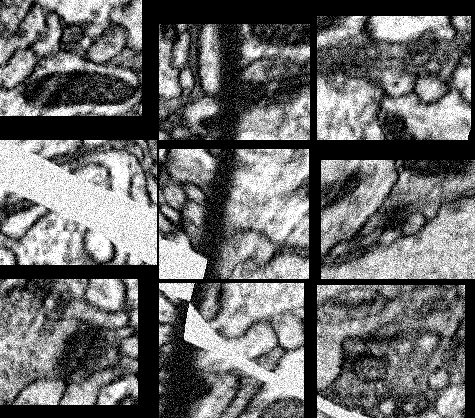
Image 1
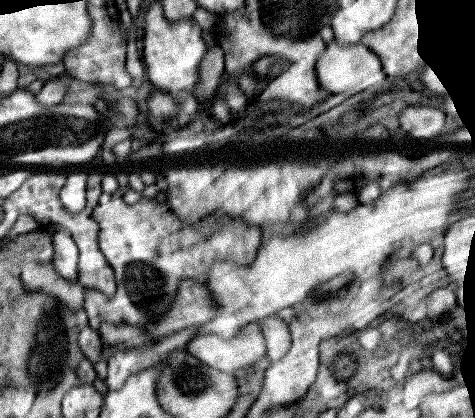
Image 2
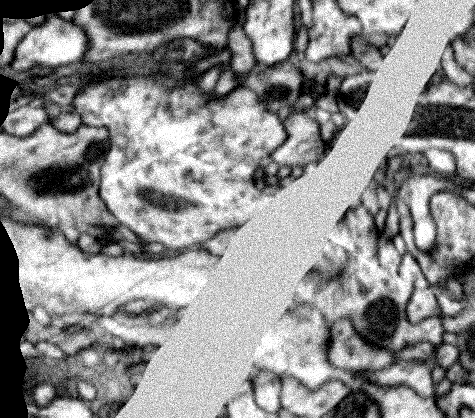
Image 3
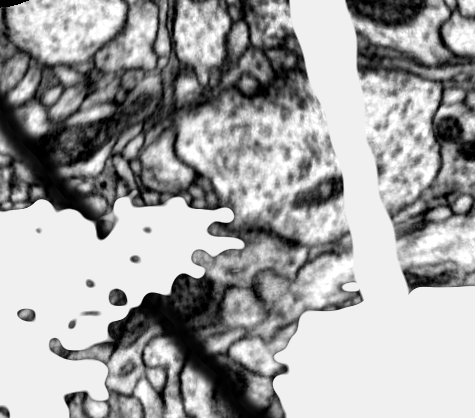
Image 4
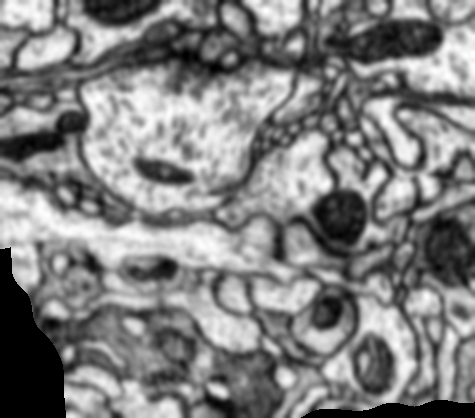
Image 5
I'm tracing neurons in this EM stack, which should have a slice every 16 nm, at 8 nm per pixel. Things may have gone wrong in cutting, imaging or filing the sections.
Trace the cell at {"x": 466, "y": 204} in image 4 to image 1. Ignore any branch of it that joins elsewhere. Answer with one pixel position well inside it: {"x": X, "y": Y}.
{"x": 412, "y": 224}

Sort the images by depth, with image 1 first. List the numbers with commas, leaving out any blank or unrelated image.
1, 3, 2, 5, 4

